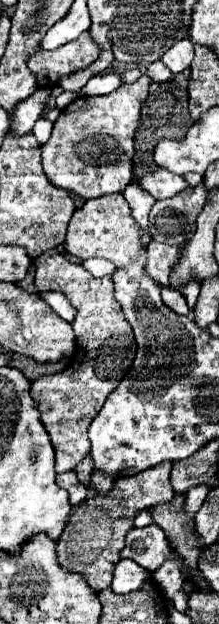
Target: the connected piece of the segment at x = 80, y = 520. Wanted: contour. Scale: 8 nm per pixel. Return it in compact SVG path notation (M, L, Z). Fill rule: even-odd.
M165 461L133 477L117 479L109 493L97 493L95 497L85 499L81 505L77 505L57 541L57 555L61 559L61 565L69 567L69 571L85 575L87 583L91 583L95 591L107 589L113 579L115 565L119 563L119 551L125 547L125 535L133 529L135 515L143 509L169 503L175 497L175 491L169 483L171 465L173 463Z

